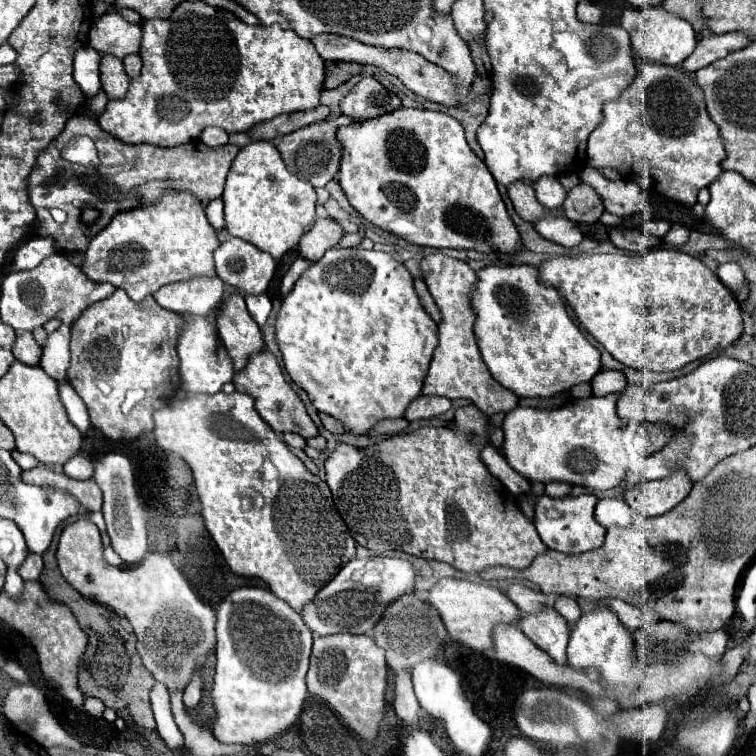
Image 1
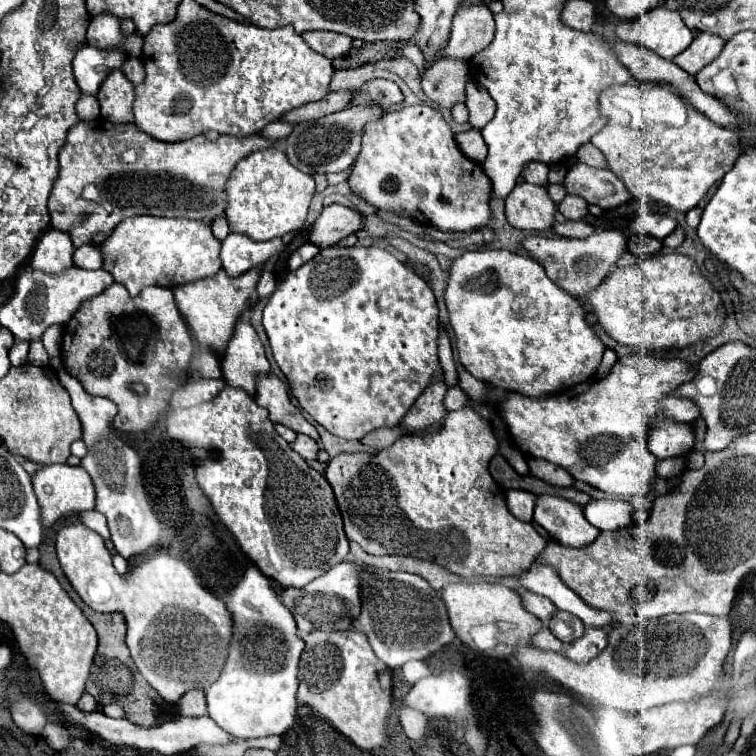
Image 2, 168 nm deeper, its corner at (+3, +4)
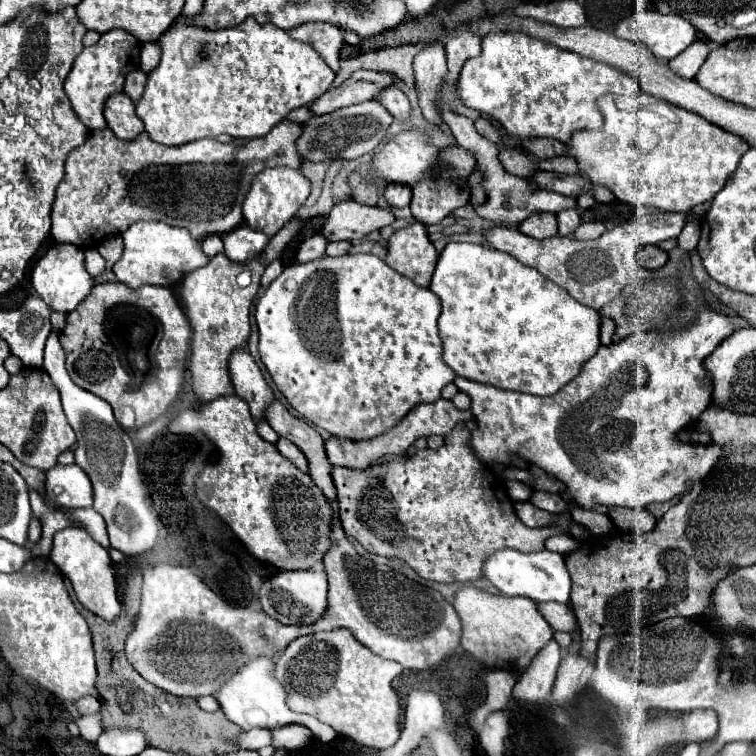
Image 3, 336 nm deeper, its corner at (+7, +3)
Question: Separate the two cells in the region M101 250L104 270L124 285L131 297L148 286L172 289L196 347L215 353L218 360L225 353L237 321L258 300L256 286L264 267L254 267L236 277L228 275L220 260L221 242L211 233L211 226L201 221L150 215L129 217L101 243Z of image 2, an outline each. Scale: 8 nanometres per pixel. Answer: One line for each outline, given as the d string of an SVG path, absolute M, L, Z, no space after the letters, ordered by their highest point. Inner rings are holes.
M140 215L126 218L119 223L106 241L101 243L103 268L128 290L131 297L137 296L144 287L159 286L174 290L182 284L204 277L211 277L220 271L221 242L211 233L211 226L201 221L185 218L155 217Z
M258 266L242 275L232 277L224 268L220 268L220 271L211 277L197 279L174 288L176 306L189 326L190 335L193 336L196 347L215 353L218 360L221 360L234 334L237 321L244 317L246 311L258 300L256 286L263 270L263 266Z

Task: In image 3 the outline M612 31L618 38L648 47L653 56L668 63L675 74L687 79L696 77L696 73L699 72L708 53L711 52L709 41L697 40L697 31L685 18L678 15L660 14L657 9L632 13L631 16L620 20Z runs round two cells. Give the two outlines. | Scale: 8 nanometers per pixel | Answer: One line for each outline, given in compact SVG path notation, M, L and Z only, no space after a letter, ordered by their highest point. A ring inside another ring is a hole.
M657 9L632 13L631 16L620 20L612 31L618 38L648 47L653 56L664 62L679 56L692 42L695 42L697 34L697 31L685 18L678 15L660 14Z
M695 40L679 56L667 61L668 66L675 74L681 75L687 79L696 77L702 64L706 60L708 53L711 52L709 41Z

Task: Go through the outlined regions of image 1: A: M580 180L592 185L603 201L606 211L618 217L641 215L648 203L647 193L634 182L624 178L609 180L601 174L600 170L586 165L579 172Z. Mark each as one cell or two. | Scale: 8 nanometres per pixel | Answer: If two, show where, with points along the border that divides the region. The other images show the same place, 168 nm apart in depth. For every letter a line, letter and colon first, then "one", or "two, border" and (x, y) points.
A: one

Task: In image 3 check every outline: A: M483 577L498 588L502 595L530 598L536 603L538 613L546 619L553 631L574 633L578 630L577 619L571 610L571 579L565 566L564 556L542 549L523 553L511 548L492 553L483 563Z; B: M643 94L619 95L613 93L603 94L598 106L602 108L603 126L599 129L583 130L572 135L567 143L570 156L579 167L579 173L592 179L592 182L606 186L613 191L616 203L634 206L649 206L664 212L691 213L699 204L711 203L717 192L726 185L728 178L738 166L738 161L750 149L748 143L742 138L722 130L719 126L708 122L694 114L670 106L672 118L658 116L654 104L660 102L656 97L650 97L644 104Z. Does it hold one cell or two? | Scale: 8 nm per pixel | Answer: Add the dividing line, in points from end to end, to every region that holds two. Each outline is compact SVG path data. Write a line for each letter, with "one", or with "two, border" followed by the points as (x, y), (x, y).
A: two, border (536, 603), (553, 600), (569, 605)
B: one

